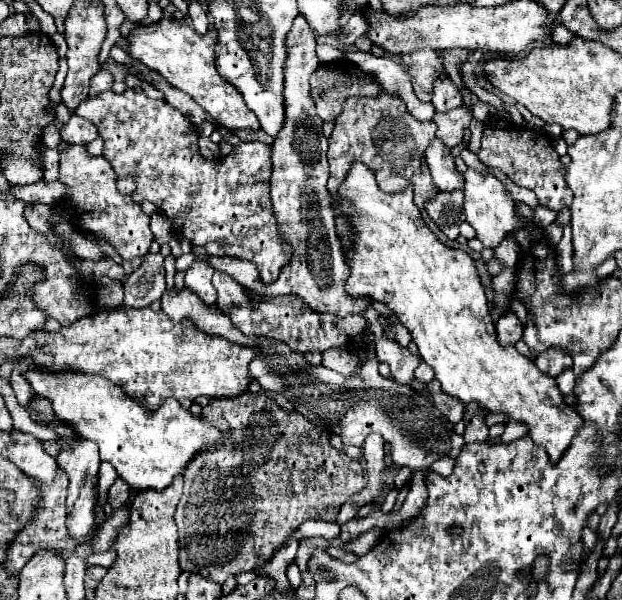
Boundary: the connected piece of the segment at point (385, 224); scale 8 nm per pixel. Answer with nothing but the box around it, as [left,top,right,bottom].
[338,162,584,464]

